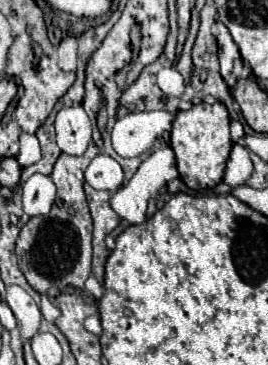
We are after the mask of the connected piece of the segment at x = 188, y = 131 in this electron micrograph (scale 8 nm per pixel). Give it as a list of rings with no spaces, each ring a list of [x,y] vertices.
[[[201,102],[191,110],[177,112],[171,130],[171,148],[177,156],[179,176],[191,190],[209,190],[221,182],[231,146],[233,142],[229,136],[229,114],[221,102]]]

